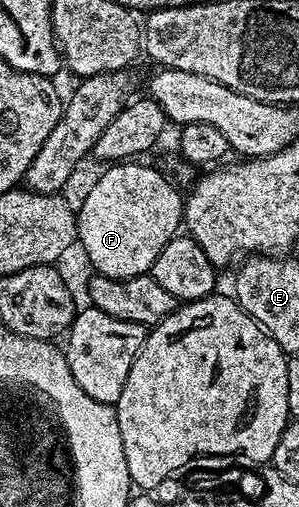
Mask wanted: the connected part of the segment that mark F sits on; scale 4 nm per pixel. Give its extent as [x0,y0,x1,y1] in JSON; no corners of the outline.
[77,161,183,281]

